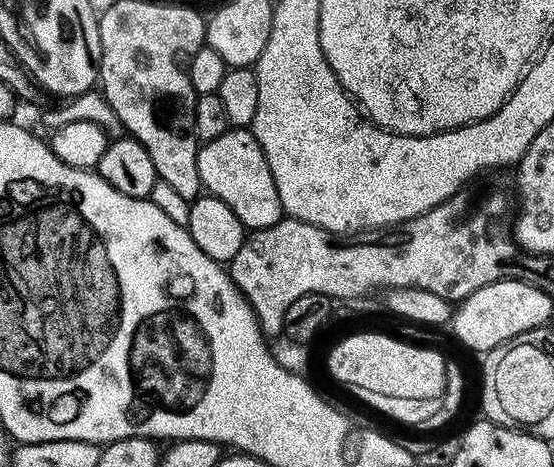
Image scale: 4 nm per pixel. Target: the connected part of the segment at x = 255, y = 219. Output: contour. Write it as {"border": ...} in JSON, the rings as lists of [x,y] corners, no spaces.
{"border":[[[230,128],[215,140],[204,143],[198,149],[197,163],[202,187],[212,197],[223,200],[235,216],[250,231],[266,230],[281,221],[283,211],[271,168],[265,159],[259,140],[255,140],[252,129]]]}

